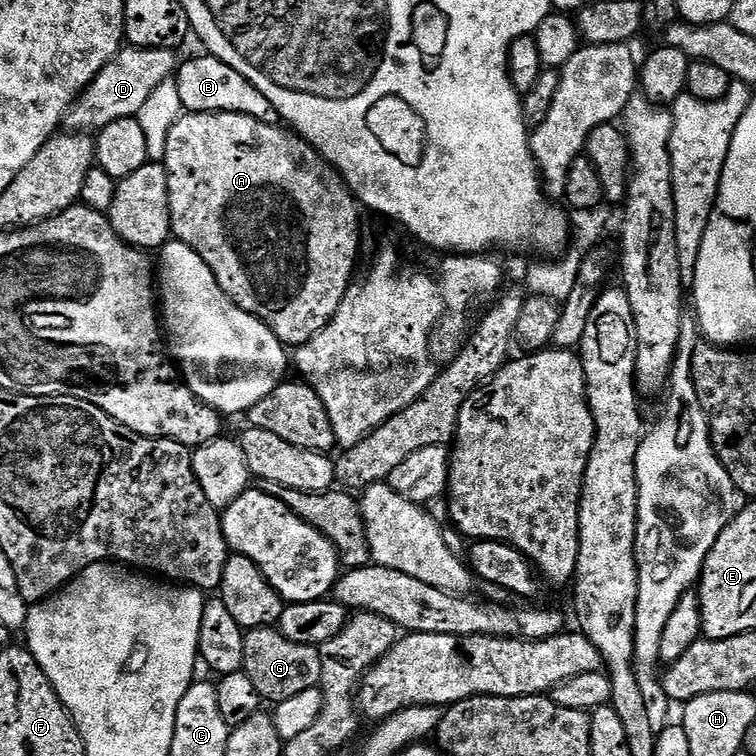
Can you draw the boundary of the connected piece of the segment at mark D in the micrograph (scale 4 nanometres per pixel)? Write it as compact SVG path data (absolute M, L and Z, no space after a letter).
M125 47L92 80L80 99L68 110L66 124L73 133L92 134L122 118L137 117L150 94L173 79L178 68L177 53L170 48Z

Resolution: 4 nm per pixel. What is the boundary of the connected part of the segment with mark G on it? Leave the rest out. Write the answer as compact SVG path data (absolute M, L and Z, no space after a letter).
M279 627L249 628L244 634L242 671L254 682L260 697L265 701L279 702L319 685L322 678L322 658L317 645L290 642L290 638L283 636Z

